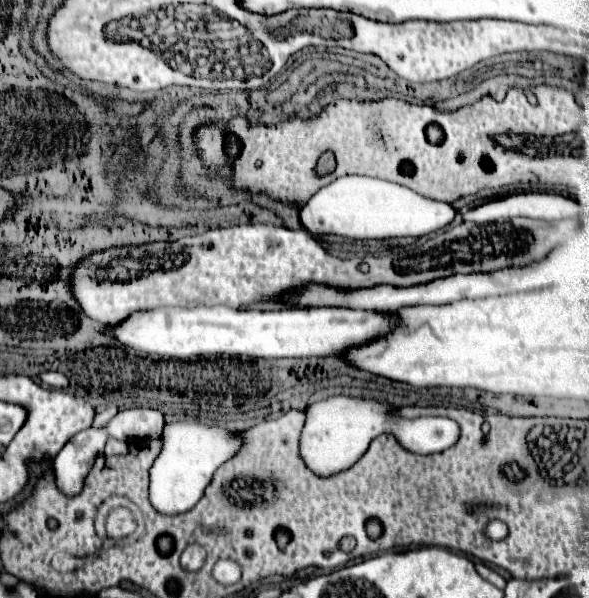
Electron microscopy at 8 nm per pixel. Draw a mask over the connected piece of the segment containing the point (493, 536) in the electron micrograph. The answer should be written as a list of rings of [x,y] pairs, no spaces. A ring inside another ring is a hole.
[[[491,521],[485,529],[485,537],[491,539],[491,541],[501,541],[507,537],[507,525],[503,521]]]

